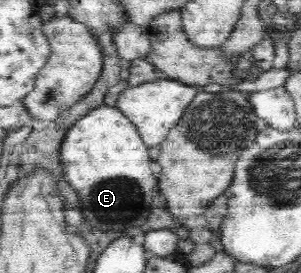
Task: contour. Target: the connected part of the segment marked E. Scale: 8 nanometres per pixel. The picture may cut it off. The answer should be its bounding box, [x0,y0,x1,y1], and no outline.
[59,103,156,233]

